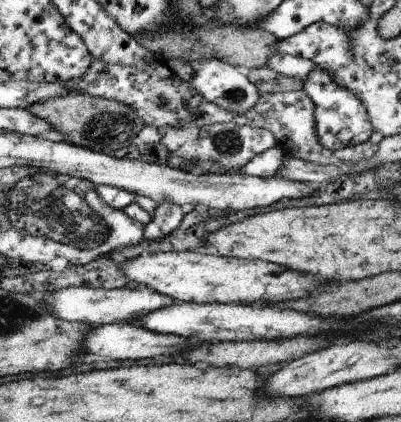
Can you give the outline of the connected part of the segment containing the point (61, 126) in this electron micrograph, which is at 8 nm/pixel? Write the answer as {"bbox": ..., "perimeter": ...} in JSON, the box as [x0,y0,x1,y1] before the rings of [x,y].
{"bbox":[28,92,145,154],"perimeter":[[[69,92],[63,96],[37,101],[28,110],[34,117],[43,119],[56,130],[57,140],[98,153],[109,154],[110,151],[131,145],[136,142],[138,133],[145,127],[145,121],[129,105],[86,94]]]}

